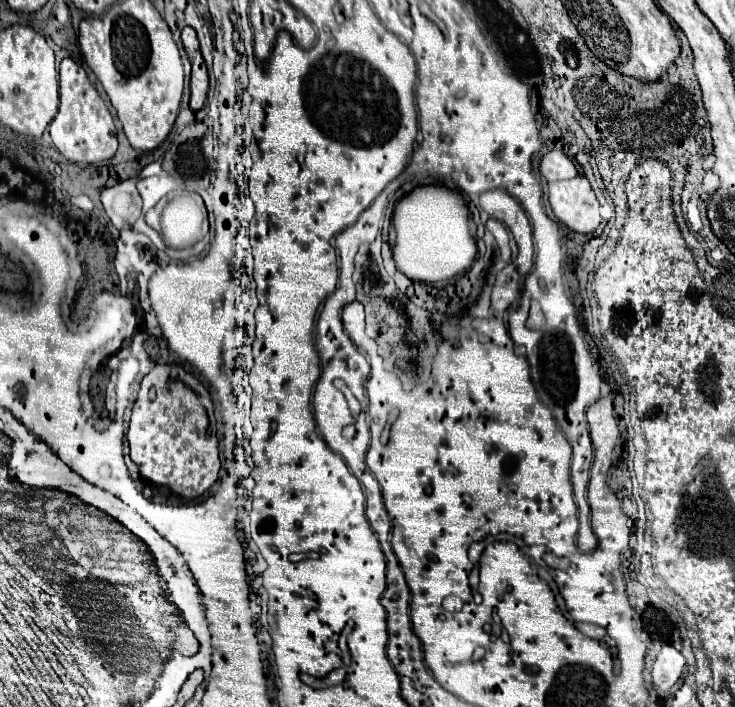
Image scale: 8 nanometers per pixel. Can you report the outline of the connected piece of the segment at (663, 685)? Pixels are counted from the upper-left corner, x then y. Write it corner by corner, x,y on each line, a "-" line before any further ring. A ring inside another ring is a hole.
670,644
662,646
654,666
652,666
652,682
660,690
670,690
682,676
686,666
684,656

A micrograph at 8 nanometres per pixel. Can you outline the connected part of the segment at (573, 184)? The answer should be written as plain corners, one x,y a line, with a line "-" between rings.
586,176
552,182
548,200
556,218
574,232
590,234
602,222
598,198

